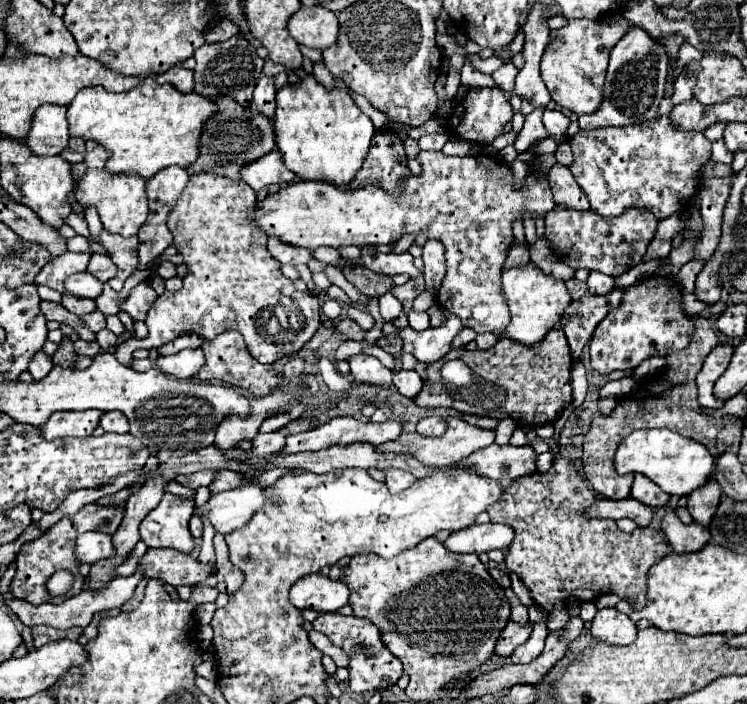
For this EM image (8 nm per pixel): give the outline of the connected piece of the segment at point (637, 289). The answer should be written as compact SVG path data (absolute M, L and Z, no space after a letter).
M654 276L636 286L630 286L620 302L594 330L590 340L592 368L600 374L610 374L614 370L630 370L652 356L666 356L674 350L686 348L694 332L694 324L684 316L680 308L680 288L664 278Z

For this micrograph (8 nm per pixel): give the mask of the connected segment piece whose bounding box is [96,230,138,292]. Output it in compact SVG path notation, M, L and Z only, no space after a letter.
M104 230L96 242L108 250L112 262L118 266L118 274L108 283L114 291L119 292L124 286L124 280L138 268L138 238L122 238Z

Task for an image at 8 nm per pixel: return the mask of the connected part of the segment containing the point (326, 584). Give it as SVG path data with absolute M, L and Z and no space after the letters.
M314 574L300 578L290 590L290 602L298 610L316 610L316 612L336 612L346 606L350 590L340 580L330 580L328 576Z

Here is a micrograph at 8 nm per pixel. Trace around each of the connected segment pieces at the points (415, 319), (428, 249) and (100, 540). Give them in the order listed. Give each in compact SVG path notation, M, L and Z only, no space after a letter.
M412 310L412 312L408 314L408 322L410 322L410 326L412 326L414 330L426 330L426 328L430 326L430 318L428 318L426 312L418 314L418 312Z
M428 240L424 244L424 254L422 254L422 260L424 260L424 278L426 278L426 290L436 294L440 284L442 284L442 278L446 274L446 262L444 262L444 246L440 240Z
M86 532L76 538L76 556L82 564L94 564L102 558L114 556L112 538L102 532Z

